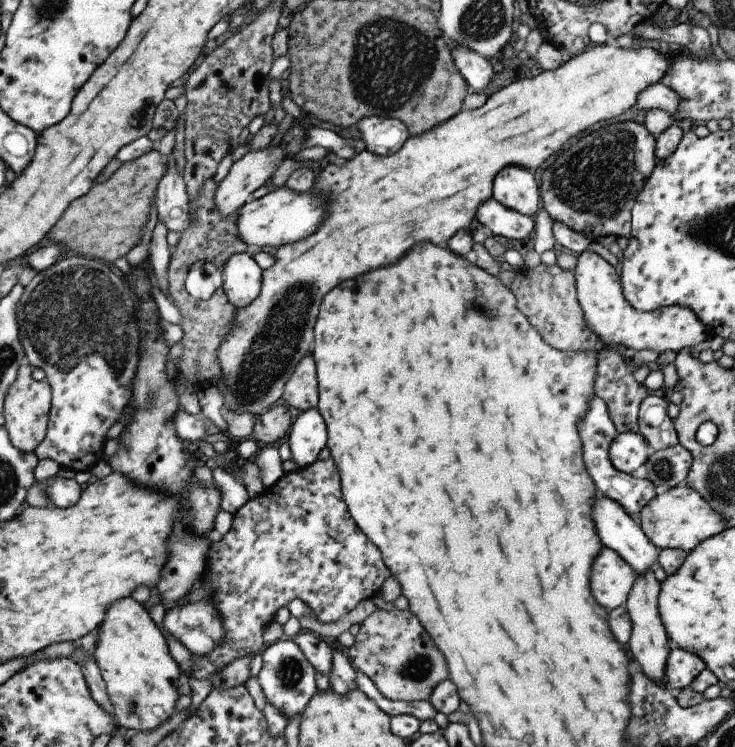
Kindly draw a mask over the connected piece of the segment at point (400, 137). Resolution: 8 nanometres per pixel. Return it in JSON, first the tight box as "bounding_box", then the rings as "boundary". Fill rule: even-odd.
{"bounding_box":[357,116,411,154],"boundary":[[[369,116],[357,123],[366,149],[374,154],[394,154],[411,137],[400,120],[386,116]]]}

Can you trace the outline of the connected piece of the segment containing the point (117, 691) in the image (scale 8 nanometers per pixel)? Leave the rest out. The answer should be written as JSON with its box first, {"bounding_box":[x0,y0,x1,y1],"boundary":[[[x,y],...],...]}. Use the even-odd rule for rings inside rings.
{"bounding_box":[93,596,182,731],"boundary":[[[131,596],[108,605],[97,628],[93,657],[105,680],[119,729],[153,731],[176,712],[174,705],[180,697],[176,683],[182,669],[170,656],[166,639],[150,617],[148,609]]]}

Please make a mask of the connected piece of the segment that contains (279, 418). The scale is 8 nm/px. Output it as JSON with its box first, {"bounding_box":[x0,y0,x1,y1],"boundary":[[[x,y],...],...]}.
{"bounding_box":[251,404,292,446],"boundary":[[[282,404],[269,408],[255,418],[251,438],[261,446],[276,445],[291,429],[292,416]]]}

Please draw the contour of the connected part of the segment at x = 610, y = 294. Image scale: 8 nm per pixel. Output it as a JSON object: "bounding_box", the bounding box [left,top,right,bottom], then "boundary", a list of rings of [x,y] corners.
{"bounding_box":[575,249,707,352],"boundary":[[[586,249],[577,257],[575,267],[577,299],[584,311],[585,321],[600,340],[600,346],[621,344],[634,350],[665,350],[678,352],[683,348],[700,347],[707,340],[707,326],[688,307],[672,305],[655,311],[640,312],[624,298],[621,276],[602,256]]]}

